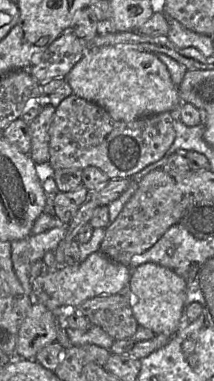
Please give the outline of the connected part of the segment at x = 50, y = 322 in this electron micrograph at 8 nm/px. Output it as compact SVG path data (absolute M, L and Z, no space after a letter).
M35 302L28 311L18 335L16 355L34 360L39 350L57 340L59 316Z

